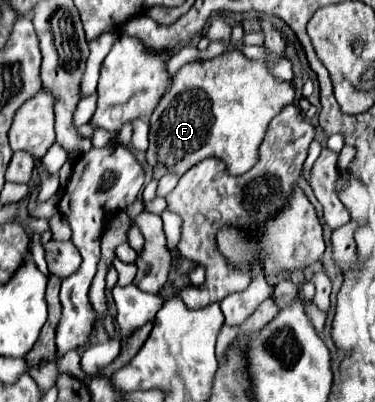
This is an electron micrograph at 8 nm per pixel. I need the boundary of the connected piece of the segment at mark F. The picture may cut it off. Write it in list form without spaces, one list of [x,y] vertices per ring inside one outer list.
[[[241,52],[185,64],[149,120],[151,132],[145,160],[153,168],[153,178],[159,180],[165,172],[181,176],[205,158],[223,160],[233,176],[243,174],[257,164],[257,148],[267,124],[285,106],[293,104],[293,98],[291,84],[277,80],[263,60],[247,60]]]

